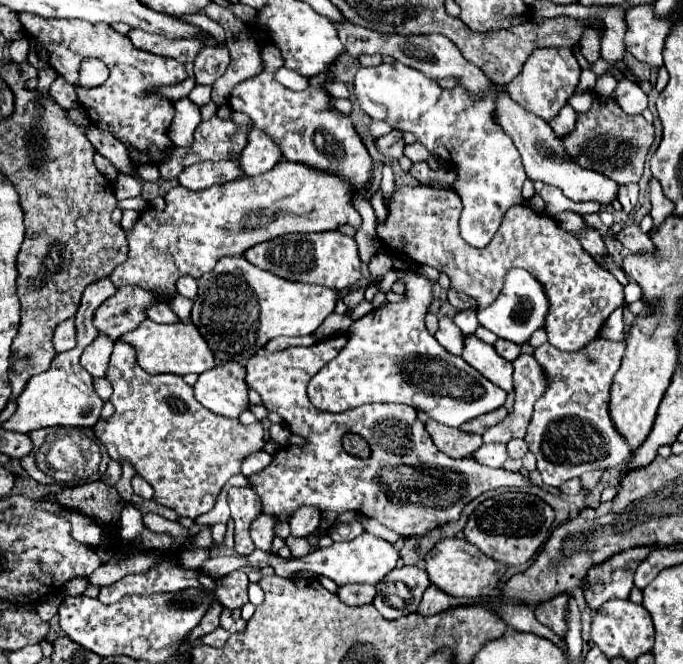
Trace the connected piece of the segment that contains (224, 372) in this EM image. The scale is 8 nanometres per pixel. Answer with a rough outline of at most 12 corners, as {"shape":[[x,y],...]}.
{"shape":[[237,362],[195,382],[195,398],[215,414],[239,418],[249,386]]}

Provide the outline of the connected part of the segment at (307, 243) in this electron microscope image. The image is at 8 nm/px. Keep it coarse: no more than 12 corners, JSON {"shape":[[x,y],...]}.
{"shape":[[339,230],[285,234],[243,256],[261,270],[335,292],[361,276]]}

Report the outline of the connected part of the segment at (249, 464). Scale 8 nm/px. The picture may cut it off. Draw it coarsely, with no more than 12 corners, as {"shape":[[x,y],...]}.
{"shape":[[263,450],[249,454],[241,464],[245,476],[263,470],[271,456]]}

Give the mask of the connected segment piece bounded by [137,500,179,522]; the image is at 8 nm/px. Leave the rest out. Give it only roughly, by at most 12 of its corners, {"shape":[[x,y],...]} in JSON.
{"shape":[[155,500],[139,504],[141,512],[155,512],[159,516],[179,522],[173,510],[157,504]]}

